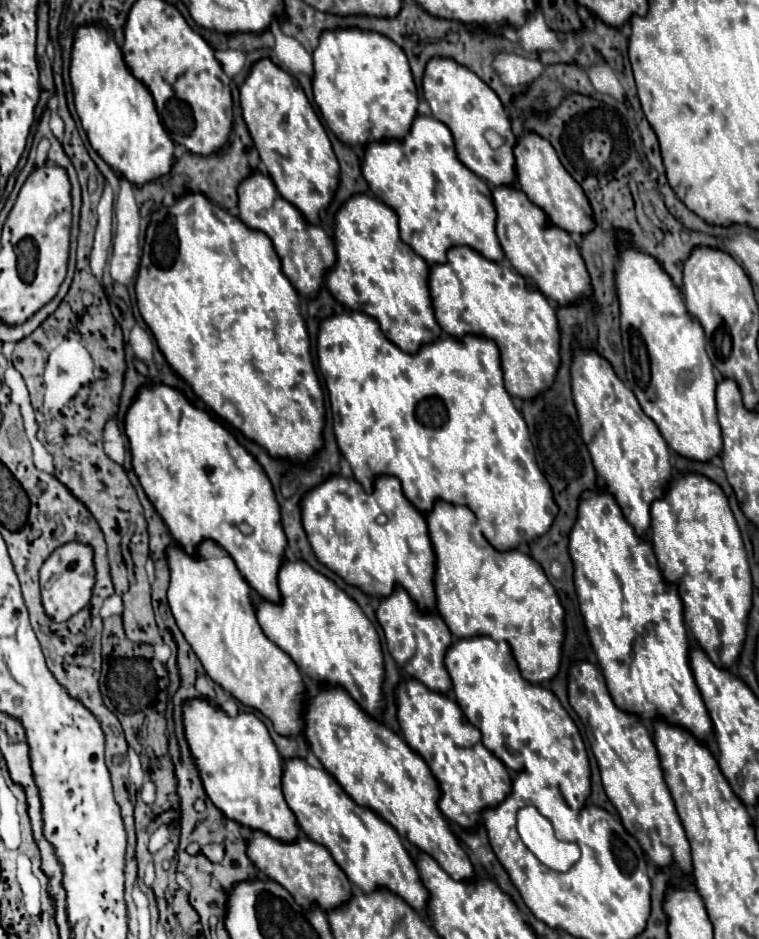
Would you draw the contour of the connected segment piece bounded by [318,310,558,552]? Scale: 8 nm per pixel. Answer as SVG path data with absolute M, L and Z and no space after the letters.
M344 310L342 314L334 314L334 316L326 318L320 324L320 334L318 334L318 366L320 366L320 372L322 372L324 380L326 380L326 388L328 388L328 396L330 396L330 408L332 408L332 416L334 416L336 442L340 446L340 452L344 454L344 458L348 460L348 464L352 466L356 482L360 482L362 488L368 494L374 490L374 480L378 476L396 476L400 480L400 484L402 484L404 496L422 514L428 514L438 500L444 500L444 502L450 502L450 504L468 506L476 514L482 534L486 536L486 540L498 552L514 550L514 548L518 548L522 544L522 540L524 542L532 542L538 536L542 536L542 534L548 532L548 528L554 522L554 516L558 514L558 506L554 502L552 488L550 488L548 480L544 478L544 474L540 472L540 468L536 464L534 446L530 442L528 426L526 426L522 414L516 410L510 394L504 388L504 374L502 374L502 366L500 366L500 350L498 350L498 346L492 340L480 338L480 336L472 336L472 334L468 334L468 336L464 336L460 340L456 340L452 336L442 336L442 338L434 340L432 344L422 346L416 354L406 354L400 348L396 348L396 344L392 344L380 332L380 326L368 314Z

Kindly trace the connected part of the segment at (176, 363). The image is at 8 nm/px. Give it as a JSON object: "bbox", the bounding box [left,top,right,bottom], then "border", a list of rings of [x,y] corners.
{"bbox":[136,194,326,464],"border":[[[200,194],[182,196],[180,200],[176,200],[176,204],[172,208],[156,210],[152,214],[150,226],[146,230],[144,254],[142,254],[140,272],[136,278],[136,302],[138,302],[138,310],[144,318],[144,322],[152,330],[156,344],[158,344],[160,352],[164,354],[166,362],[170,364],[170,368],[192,386],[194,394],[208,408],[212,408],[216,416],[226,420],[232,428],[240,430],[248,440],[262,446],[268,452],[268,456],[272,456],[272,458],[286,458],[292,464],[306,464],[308,460],[312,460],[316,456],[316,452],[322,448],[322,428],[324,428],[324,412],[326,412],[324,410],[324,394],[322,394],[322,388],[320,388],[320,382],[318,382],[318,376],[316,376],[316,370],[312,364],[310,340],[308,340],[306,324],[300,316],[298,292],[294,290],[290,280],[284,276],[280,258],[276,256],[274,246],[264,232],[250,230],[238,218],[234,218],[226,210],[214,206],[210,200],[206,200]]]}

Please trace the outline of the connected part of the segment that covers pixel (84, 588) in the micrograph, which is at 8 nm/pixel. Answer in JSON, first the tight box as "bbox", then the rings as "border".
{"bbox":[40,542,96,622],"border":[[[66,542],[58,546],[40,568],[40,588],[42,588],[42,604],[56,622],[64,622],[76,612],[80,612],[92,598],[92,588],[96,582],[94,570],[94,550],[82,542]]]}

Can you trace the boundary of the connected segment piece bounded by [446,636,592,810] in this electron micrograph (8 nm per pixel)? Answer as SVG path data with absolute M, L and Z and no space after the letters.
M490 636L456 640L446 654L446 668L454 684L456 702L460 704L468 722L482 732L482 744L514 772L542 770L540 774L544 774L548 780L560 786L560 792L564 800L568 800L570 808L576 810L584 808L592 788L590 788L590 764L588 764L588 754L582 736L574 720L570 718L570 714L562 708L560 700L550 690L538 684L530 684L528 680L522 678L510 646Z

